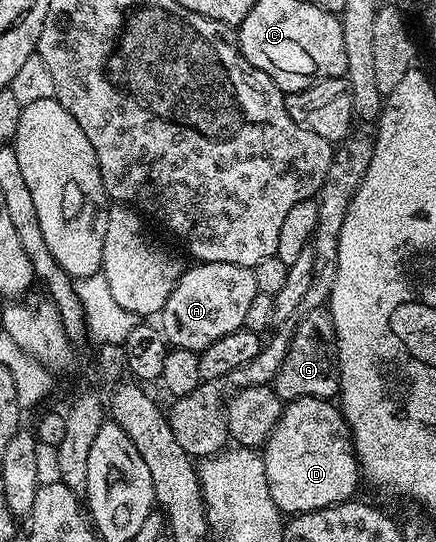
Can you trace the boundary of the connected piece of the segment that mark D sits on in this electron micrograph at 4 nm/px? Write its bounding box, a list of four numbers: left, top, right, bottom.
[262,396,362,516]

